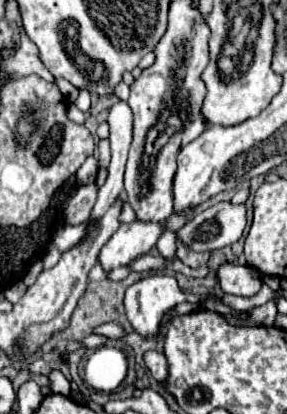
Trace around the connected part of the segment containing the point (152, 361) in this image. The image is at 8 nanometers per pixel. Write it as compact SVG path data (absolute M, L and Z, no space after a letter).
M148 350L144 354L144 362L146 362L146 368L152 372L152 378L156 382L164 382L166 374L168 374L168 364L166 364L166 356L162 352L156 352L156 350Z

